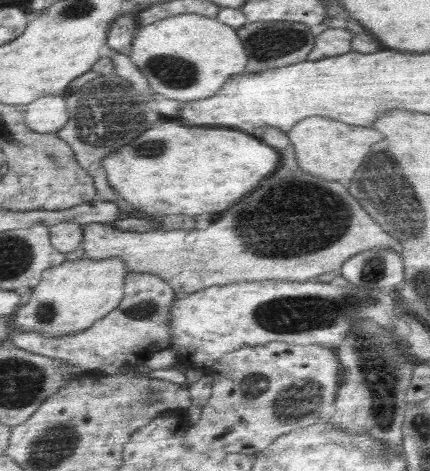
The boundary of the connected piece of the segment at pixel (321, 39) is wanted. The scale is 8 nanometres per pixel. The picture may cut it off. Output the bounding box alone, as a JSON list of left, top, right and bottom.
[308,28,353,61]

